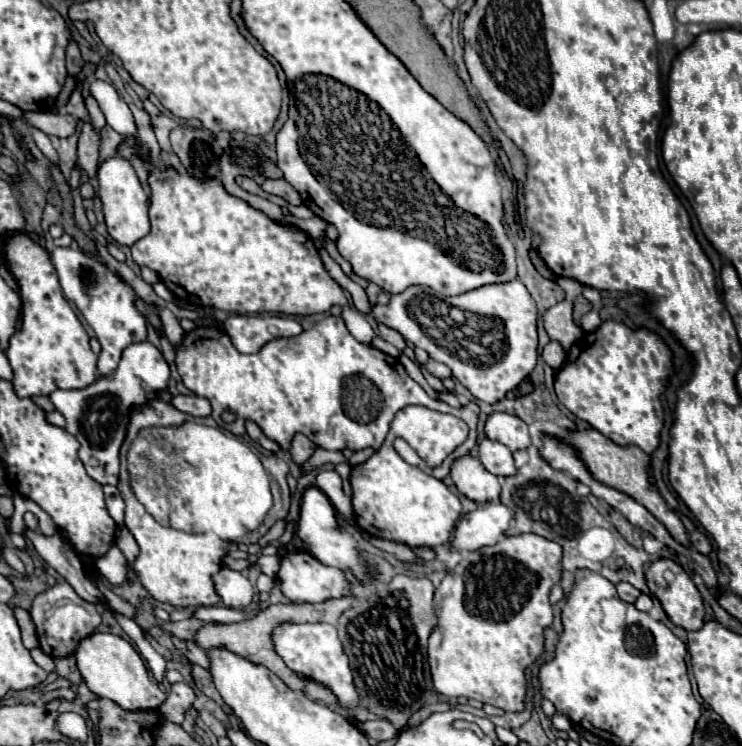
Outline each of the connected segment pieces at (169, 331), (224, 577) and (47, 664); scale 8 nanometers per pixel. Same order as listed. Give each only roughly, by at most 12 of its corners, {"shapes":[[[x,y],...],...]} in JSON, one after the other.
{"shapes":[[[158,310],[170,344],[182,342],[184,330],[170,310]],[[222,566],[216,592],[228,608],[252,602],[254,588],[242,572]],[[40,648],[30,651],[33,660],[47,673],[55,671],[53,658]]]}

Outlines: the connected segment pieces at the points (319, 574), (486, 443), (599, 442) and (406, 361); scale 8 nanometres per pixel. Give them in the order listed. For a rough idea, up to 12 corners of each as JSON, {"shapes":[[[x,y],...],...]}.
{"shapes":[[[286,554],[276,582],[294,604],[350,594],[344,570]],[[484,438],[480,462],[496,476],[516,472],[512,452],[504,444]],[[598,430],[572,432],[592,476],[640,502],[676,542],[680,518],[650,484],[650,454]],[[400,356],[410,378],[414,378],[432,398],[436,392],[424,380],[420,366],[408,356]]]}

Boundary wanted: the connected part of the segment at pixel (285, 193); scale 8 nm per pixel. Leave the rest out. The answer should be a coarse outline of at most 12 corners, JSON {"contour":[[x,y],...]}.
{"contour":[[266,180],[262,188],[290,202],[300,202],[298,192],[282,180]]}

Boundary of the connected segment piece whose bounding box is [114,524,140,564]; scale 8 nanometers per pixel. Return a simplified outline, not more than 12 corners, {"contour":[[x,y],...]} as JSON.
{"contour":[[126,524],[118,526],[114,544],[128,564],[140,554],[136,538]]}

